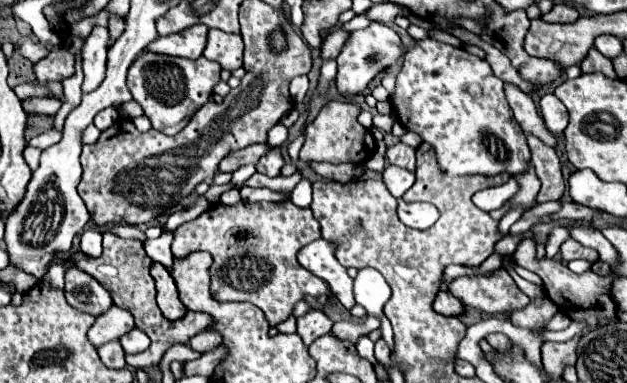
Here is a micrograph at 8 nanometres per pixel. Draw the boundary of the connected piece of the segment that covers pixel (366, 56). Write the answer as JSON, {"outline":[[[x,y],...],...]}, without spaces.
{"outline":[[[371,21],[367,29],[361,31],[353,31],[347,39],[347,43],[343,45],[341,55],[337,57],[337,65],[339,65],[339,73],[337,73],[337,91],[341,95],[349,93],[349,95],[357,95],[363,93],[367,89],[367,85],[377,77],[377,73],[383,73],[387,67],[395,65],[399,59],[403,59],[403,43],[399,39],[399,35],[383,23]]]}

